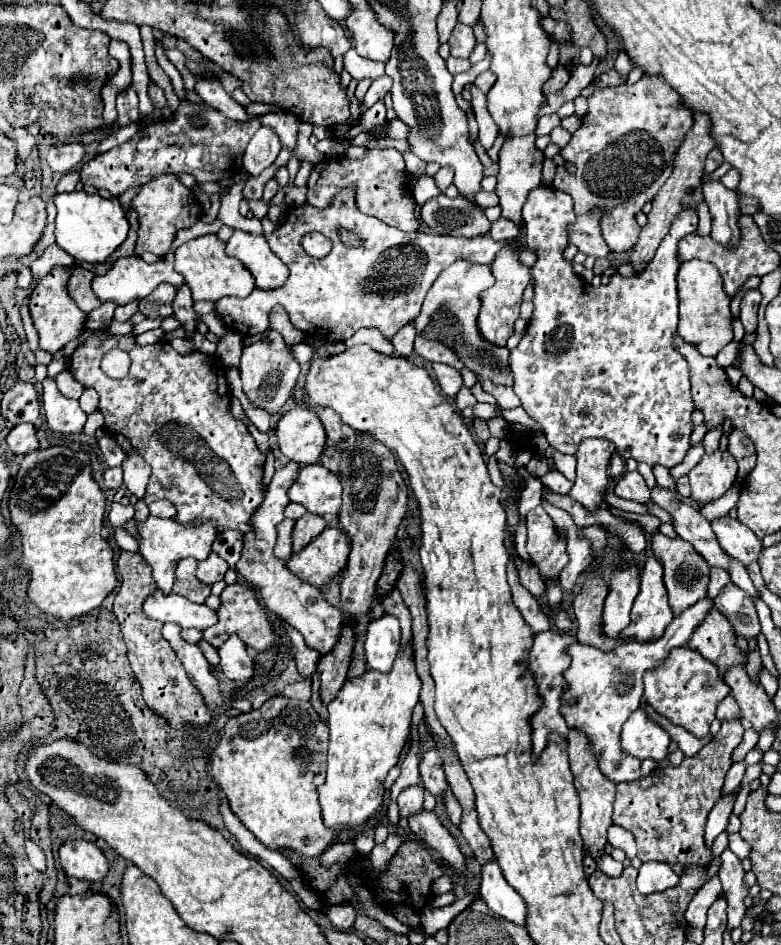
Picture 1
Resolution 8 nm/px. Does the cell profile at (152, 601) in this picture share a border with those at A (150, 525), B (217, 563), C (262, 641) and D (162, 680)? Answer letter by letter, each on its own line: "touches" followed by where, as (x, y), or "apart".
A: touches (162, 591)
B: apart
C: touches (214, 624)
D: touches (143, 611)

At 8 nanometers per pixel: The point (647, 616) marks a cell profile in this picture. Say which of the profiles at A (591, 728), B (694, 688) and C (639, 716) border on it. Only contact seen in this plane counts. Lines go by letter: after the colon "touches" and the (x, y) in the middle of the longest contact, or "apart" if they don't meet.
A: touches (655, 637)
B: apart
C: apart

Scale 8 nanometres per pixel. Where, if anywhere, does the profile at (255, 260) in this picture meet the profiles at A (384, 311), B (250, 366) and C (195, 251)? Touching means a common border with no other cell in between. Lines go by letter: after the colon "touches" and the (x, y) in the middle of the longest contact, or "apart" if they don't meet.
A: touches (281, 260)
B: apart
C: touches (241, 264)

